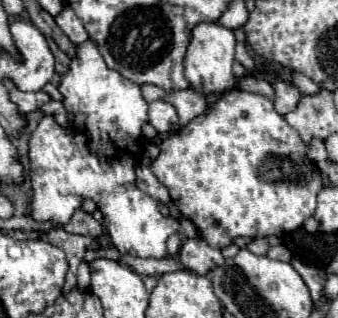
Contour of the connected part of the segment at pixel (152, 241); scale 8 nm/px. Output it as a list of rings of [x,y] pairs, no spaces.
[[[93,39],[75,47],[77,53],[71,59],[69,71],[61,77],[59,91],[63,95],[63,107],[67,109],[69,125],[63,127],[53,115],[45,115],[29,139],[29,163],[31,163],[31,191],[29,217],[35,221],[55,221],[65,225],[71,215],[79,209],[85,199],[95,201],[97,209],[103,213],[103,231],[111,243],[121,253],[131,253],[137,257],[161,259],[167,255],[165,241],[169,235],[179,231],[179,221],[161,215],[157,203],[143,191],[135,187],[135,167],[141,157],[141,129],[149,121],[149,103],[141,93],[141,85],[125,79],[119,71],[109,69],[103,63],[99,47]]]

